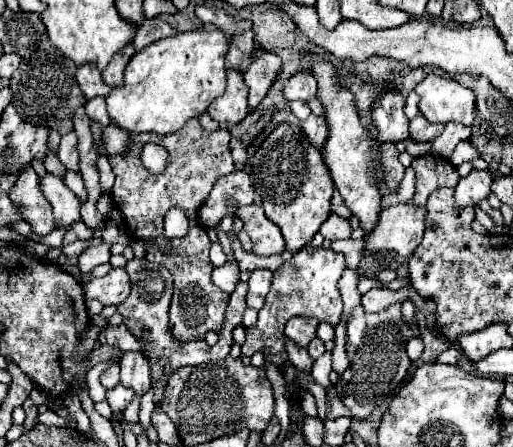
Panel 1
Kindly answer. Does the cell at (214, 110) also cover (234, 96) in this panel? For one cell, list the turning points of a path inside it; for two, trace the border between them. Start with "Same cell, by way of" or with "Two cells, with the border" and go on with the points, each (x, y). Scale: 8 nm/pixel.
Same cell, by way of (225, 110)

